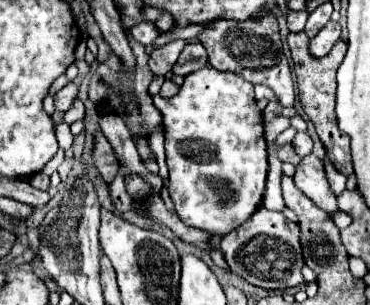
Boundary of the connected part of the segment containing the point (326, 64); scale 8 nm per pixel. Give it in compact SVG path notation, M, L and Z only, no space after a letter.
M303 31L301 33L289 33L287 35L287 43L289 43L289 49L291 49L293 63L295 63L293 69L295 69L295 75L297 75L299 101L303 105L303 111L313 121L313 125L317 129L317 135L319 135L319 139L325 145L327 157L333 161L333 165L337 167L337 171L341 171L343 175L351 175L353 173L351 147L349 147L351 139L343 131L339 131L339 127L337 127L337 115L335 115L335 71L339 69L343 57L345 57L347 45L345 45L345 41L339 41L331 49L331 53L327 57L317 59L317 57L313 57L309 53L309 41L307 41L307 35Z

